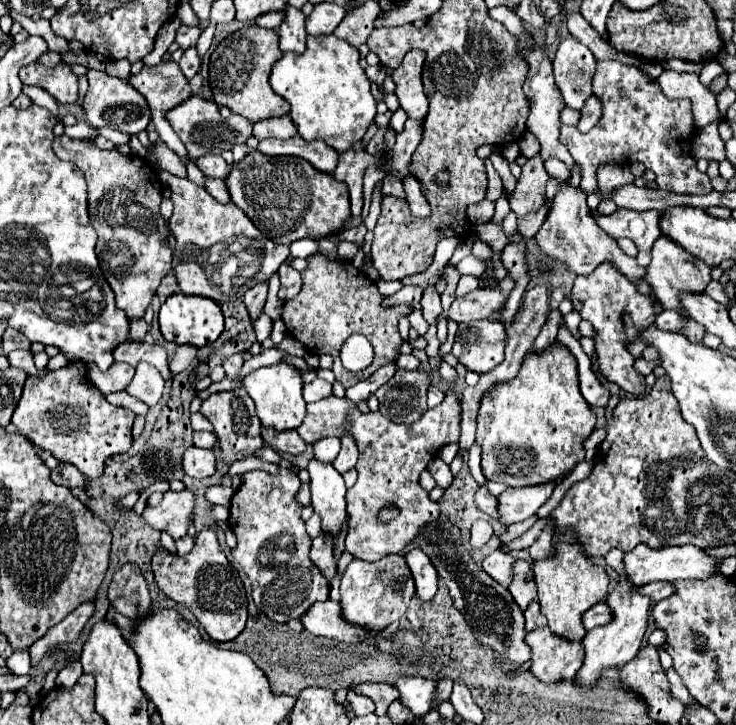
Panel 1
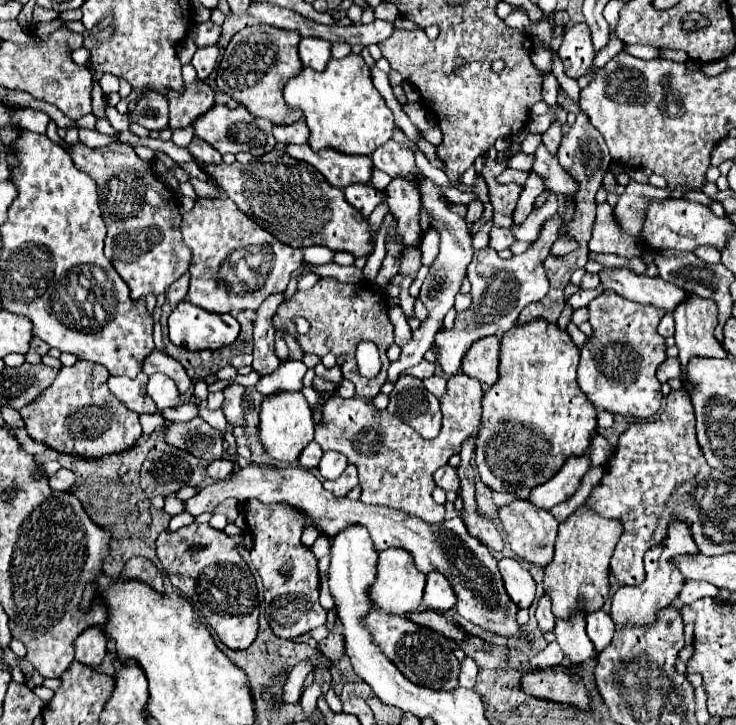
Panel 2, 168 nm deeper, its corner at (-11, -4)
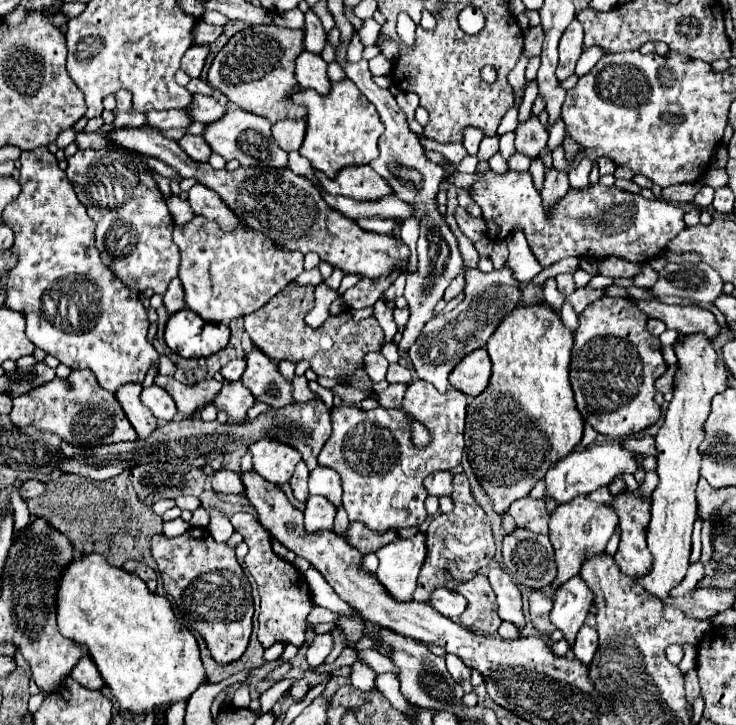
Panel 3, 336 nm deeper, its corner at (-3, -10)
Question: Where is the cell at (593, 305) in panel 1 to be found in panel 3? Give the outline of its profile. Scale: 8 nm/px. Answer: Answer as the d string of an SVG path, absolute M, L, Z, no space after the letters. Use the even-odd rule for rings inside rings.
M604 296L578 316L580 324L574 336L572 346L572 364L570 364L570 384L574 390L576 406L582 418L602 436L626 438L630 434L638 434L660 418L660 406L654 402L654 382L666 372L666 362L660 352L660 340L654 338L646 330L648 316L636 308L636 304L628 298L610 298Z

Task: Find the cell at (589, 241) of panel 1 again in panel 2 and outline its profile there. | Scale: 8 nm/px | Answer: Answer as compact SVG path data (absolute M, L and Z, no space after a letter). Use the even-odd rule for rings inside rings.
M604 268L600 274L600 282L606 290L614 290L628 300L640 304L652 304L666 312L672 312L686 292L672 282L664 282L660 276L648 278L646 274L636 274L628 268Z

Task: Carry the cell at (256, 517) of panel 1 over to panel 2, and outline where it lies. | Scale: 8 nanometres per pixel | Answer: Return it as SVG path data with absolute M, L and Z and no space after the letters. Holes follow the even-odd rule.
M248 500L244 502L244 518L246 518L248 530L254 536L250 560L264 582L264 600L268 606L264 612L266 612L266 620L272 626L274 634L280 638L296 638L308 630L314 630L320 624L326 624L328 610L324 610L318 600L318 584L320 584L318 560L312 554L312 550L304 546L300 540L302 530L304 530L304 514L300 510L294 510L288 504L264 504L260 500Z

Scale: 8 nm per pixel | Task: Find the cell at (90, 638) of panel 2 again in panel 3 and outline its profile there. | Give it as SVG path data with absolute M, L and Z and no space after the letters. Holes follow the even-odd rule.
M88 656L80 658L80 662L72 670L72 678L90 690L100 690L104 686L104 680L100 680L100 674L96 672L96 664L92 664Z

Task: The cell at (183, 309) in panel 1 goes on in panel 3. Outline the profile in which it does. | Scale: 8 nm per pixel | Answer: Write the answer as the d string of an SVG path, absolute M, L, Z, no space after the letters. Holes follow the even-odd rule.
M188 308L170 316L166 324L166 344L182 358L202 358L220 352L230 340L226 324L208 324Z

